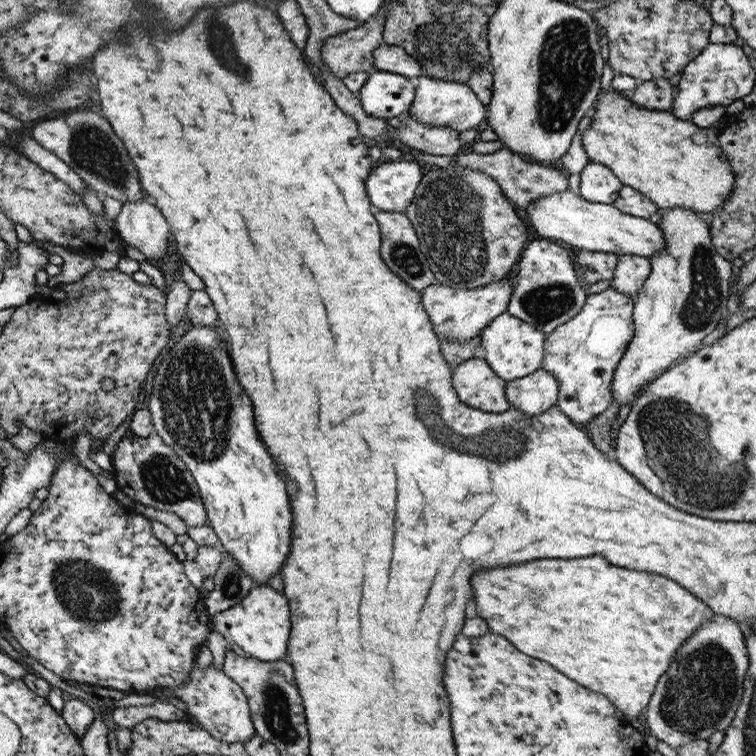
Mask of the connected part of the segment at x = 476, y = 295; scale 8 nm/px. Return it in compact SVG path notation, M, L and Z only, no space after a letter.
M508 277L490 281L488 285L466 289L452 288L435 282L420 293L422 305L432 321L438 338L448 337L466 343L476 338L476 335L480 335L490 321L495 320L500 314L507 313L513 286L512 280Z

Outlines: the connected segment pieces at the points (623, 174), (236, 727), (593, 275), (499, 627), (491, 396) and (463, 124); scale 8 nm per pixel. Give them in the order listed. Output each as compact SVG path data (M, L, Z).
M616 89L599 92L592 123L582 133L582 146L591 162L604 164L620 180L652 200L658 208L684 207L704 213L704 221L712 222L716 209L724 207L734 189L734 172L724 156L719 142L719 130L714 127L701 128L692 120L678 119L670 111L649 110L631 102L631 98Z
M212 664L203 669L196 665L186 684L178 686L178 688L162 688L151 694L158 698L175 696L182 699L188 705L186 711L188 711L189 717L194 717L196 723L207 729L213 737L216 737L216 740L224 740L230 744L245 743L246 740L250 740L254 734L257 734L246 695L240 685L236 684L232 678L228 678L227 673L219 666Z
M581 249L574 258L574 268L576 268L576 274L580 276L580 266L582 266L584 276L580 278L590 285L596 284L599 280L611 281L618 257L619 255L613 252L590 252Z
M599 555L588 556L584 560L548 560L548 558L544 558L544 560L532 560L528 564L516 564L516 566L506 566L506 568L484 568L484 570L480 570L480 572L476 572L472 576L470 584L472 584L472 590L474 590L476 610L488 622L489 632L504 636L519 652L543 662L550 662L554 668L564 673L568 678L575 680L580 685L584 685L584 687L592 692L597 692L608 697L608 700L617 708L618 712L622 712L631 720L636 720L641 710L646 708L648 703L650 703L650 696L654 694L656 682L666 672L666 668L668 668L672 656L676 654L676 650L684 644L684 640L698 626L702 625L704 621L712 619L714 615L709 606L706 606L700 599L686 591L674 580L670 580L666 576L658 576L651 572L638 571L636 569L628 570L628 568L612 566L612 564L608 564L607 560Z
M473 357L470 360L460 362L453 370L452 380L454 390L457 392L460 401L469 407L480 409L484 412L495 413L506 412L506 410L510 409L510 403L508 403L505 393L507 381L500 378L500 376L490 368L490 365L485 359Z
M428 75L420 77L415 88L415 98L410 108L410 116L426 125L450 127L459 133L474 128L485 121L487 108L475 96L474 91L466 83L448 80L435 80Z

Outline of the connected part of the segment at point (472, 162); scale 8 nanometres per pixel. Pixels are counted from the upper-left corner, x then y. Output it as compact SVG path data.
M504 148L490 154L475 153L474 151L468 154L459 153L456 154L452 163L456 167L482 172L485 176L491 177L496 184L500 185L508 200L520 209L526 207L528 203L532 203L538 197L570 190L568 176L562 171L538 165L537 162L530 160L523 160L517 153Z

